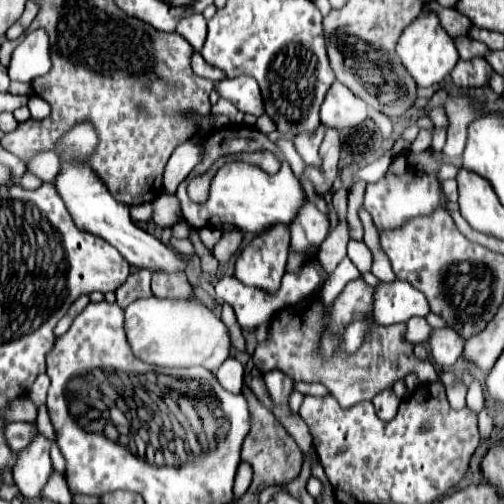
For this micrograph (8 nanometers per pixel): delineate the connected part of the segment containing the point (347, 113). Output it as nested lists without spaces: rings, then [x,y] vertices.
[[[334,81],[322,103],[320,121],[326,127],[334,127],[340,131],[360,125],[366,117],[368,117],[368,105],[340,81]]]

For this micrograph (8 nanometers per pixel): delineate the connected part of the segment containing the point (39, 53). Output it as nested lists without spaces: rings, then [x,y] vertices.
[[[36,29],[24,37],[24,41],[14,49],[8,75],[12,81],[32,83],[50,71],[50,41],[44,29]]]

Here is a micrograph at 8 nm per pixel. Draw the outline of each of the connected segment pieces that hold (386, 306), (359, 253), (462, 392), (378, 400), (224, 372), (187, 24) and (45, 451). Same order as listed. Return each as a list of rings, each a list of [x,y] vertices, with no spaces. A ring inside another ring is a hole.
[[[406,281],[382,283],[374,295],[374,323],[394,325],[408,321],[410,317],[426,317],[430,305],[422,293],[418,293]]]
[[[350,241],[348,243],[348,257],[362,271],[362,275],[370,273],[370,269],[372,269],[372,253],[366,247],[364,241]]]
[[[456,381],[454,385],[446,387],[446,395],[450,405],[454,405],[454,409],[462,409],[466,405],[466,385],[462,381]]]
[[[384,389],[384,393],[378,393],[378,397],[372,399],[374,407],[376,407],[376,413],[382,421],[390,421],[396,411],[398,411],[398,405],[400,405],[400,399],[394,395],[392,389]]]
[[[232,357],[226,359],[222,363],[222,367],[216,371],[218,381],[222,383],[222,387],[230,393],[240,393],[242,391],[242,377],[244,377],[244,367],[240,365],[240,361],[234,361]]]
[[[204,15],[182,17],[182,21],[178,21],[176,33],[180,33],[196,51],[200,51],[204,41],[206,41],[206,19],[204,19]]]
[[[42,433],[34,435],[34,441],[22,453],[18,453],[18,461],[14,463],[14,481],[24,497],[38,497],[42,485],[50,477],[52,461],[50,461],[50,439]]]

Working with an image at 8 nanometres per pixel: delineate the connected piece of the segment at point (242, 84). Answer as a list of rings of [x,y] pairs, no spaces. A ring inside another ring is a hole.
[[[234,77],[234,79],[224,79],[216,85],[220,97],[232,101],[242,113],[250,113],[254,117],[260,117],[264,113],[264,103],[262,95],[258,89],[258,83],[254,77]]]

